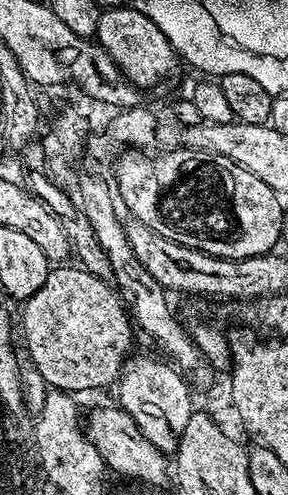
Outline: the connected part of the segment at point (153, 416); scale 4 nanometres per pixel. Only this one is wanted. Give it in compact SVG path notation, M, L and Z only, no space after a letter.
M130 357L126 361L125 368L121 371L120 379L115 386L118 398L116 401L121 409L126 410L133 417L135 424L143 432L143 436L147 436L147 440L151 440L151 444L155 444L155 448L159 448L162 452L173 452L176 451L177 444L183 436L183 428L187 428L187 420L195 413L192 398L194 395L191 393L191 387L173 369L172 365L168 361L160 361L156 362L153 358Z

